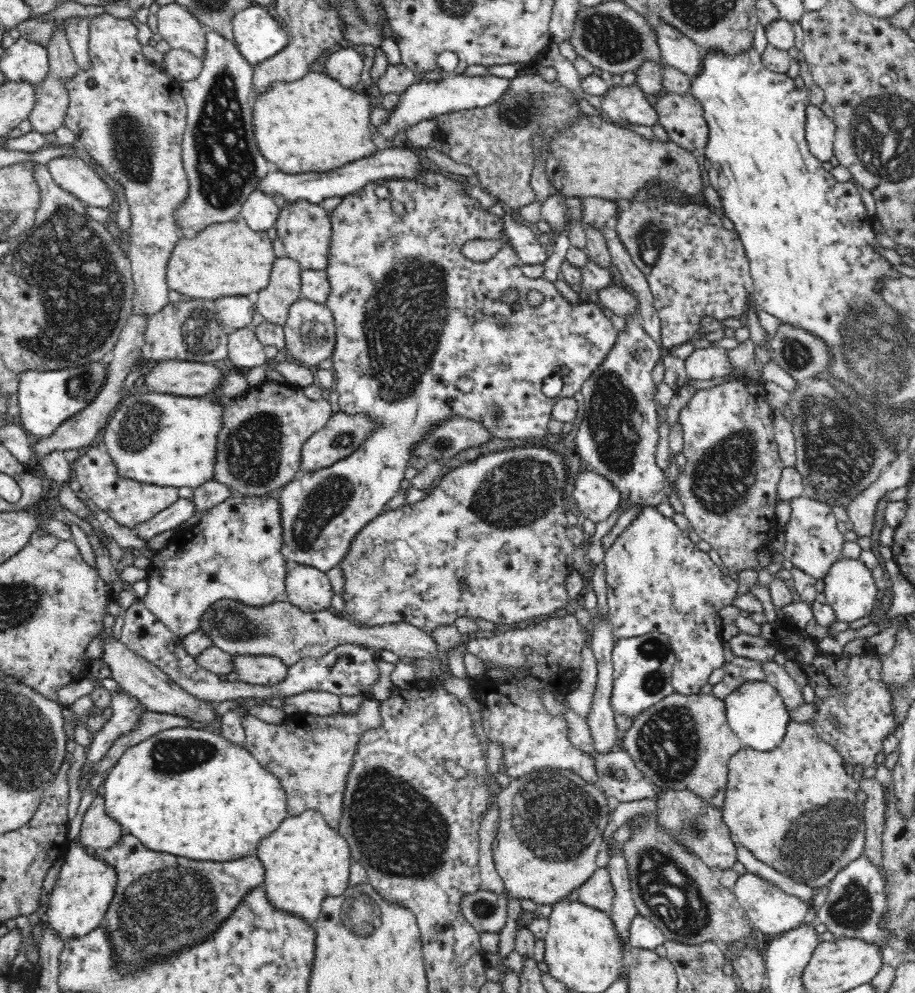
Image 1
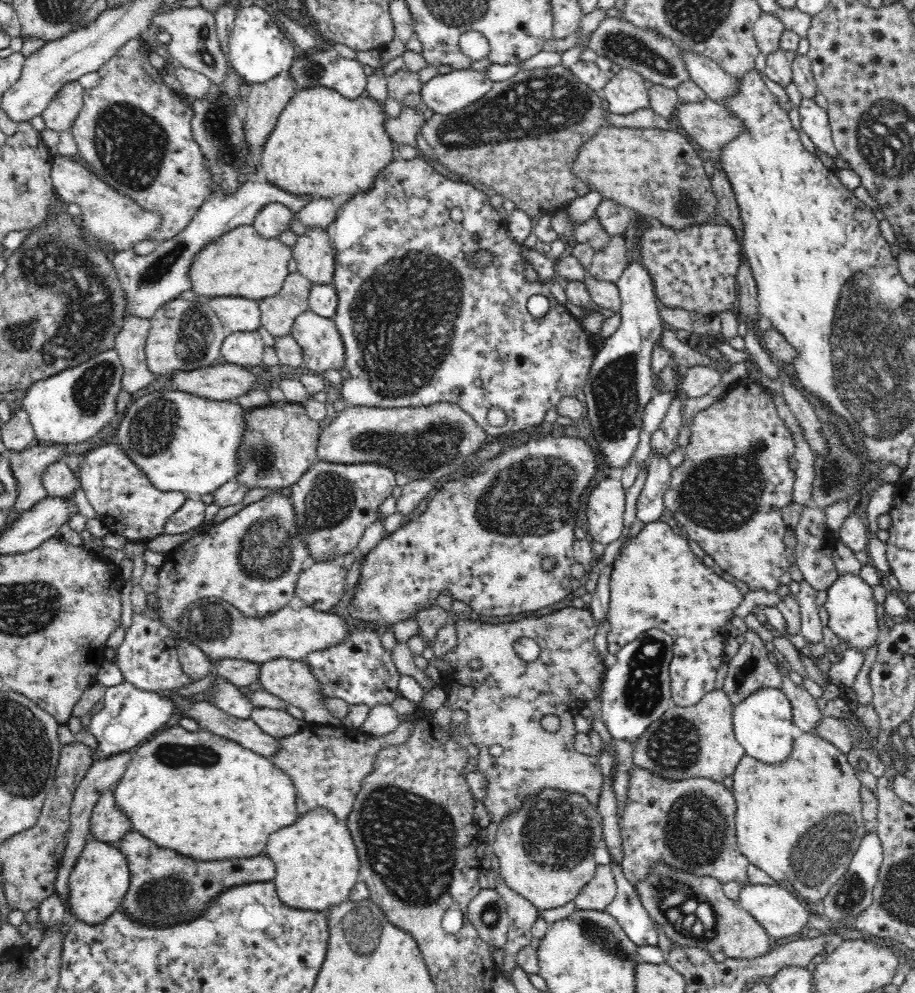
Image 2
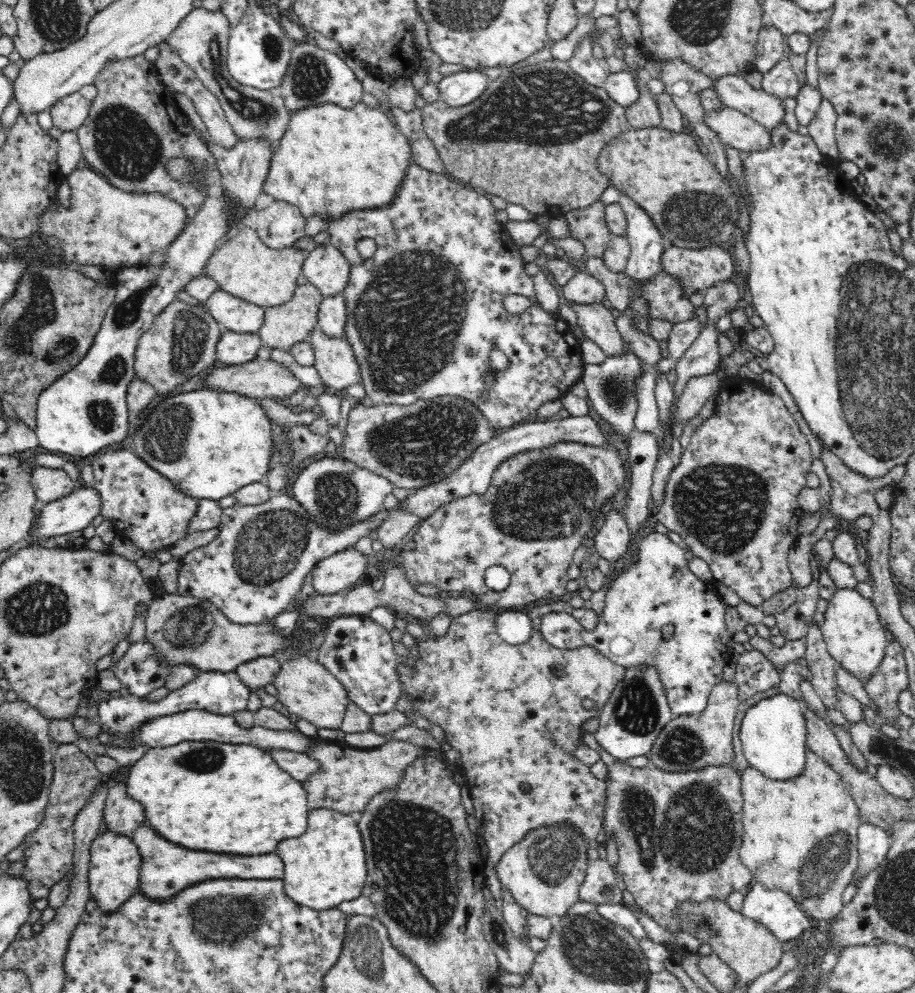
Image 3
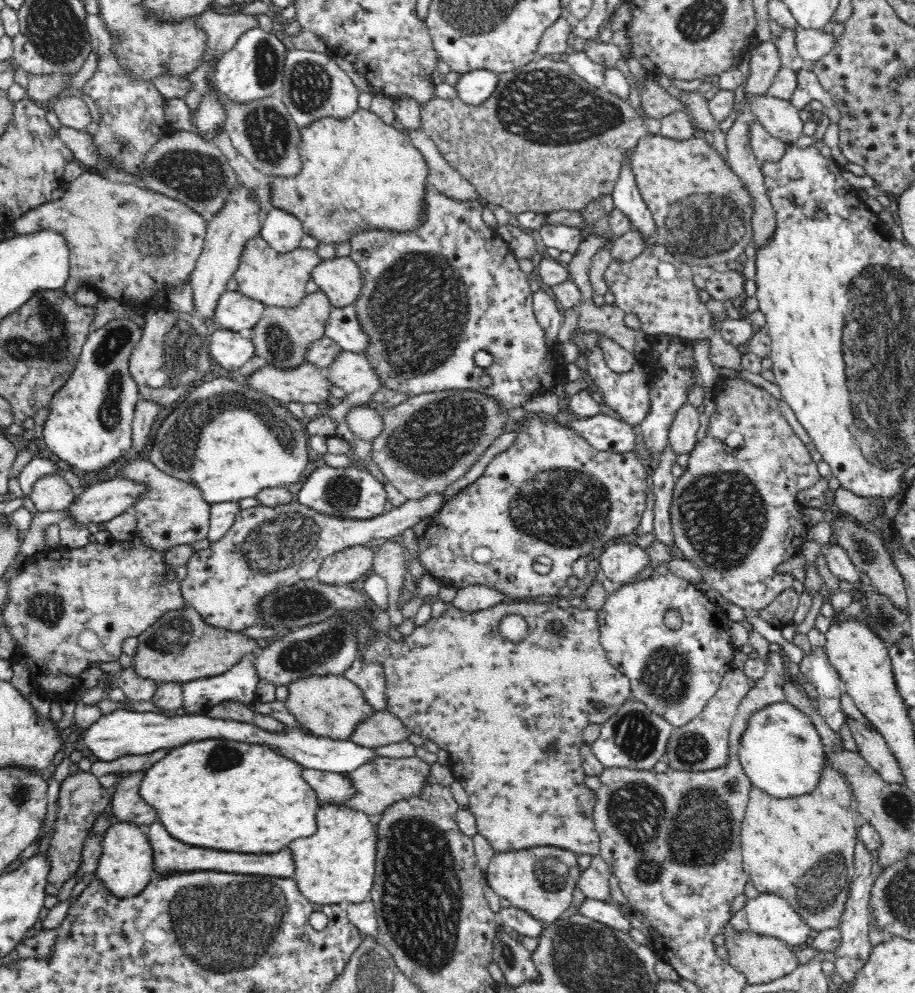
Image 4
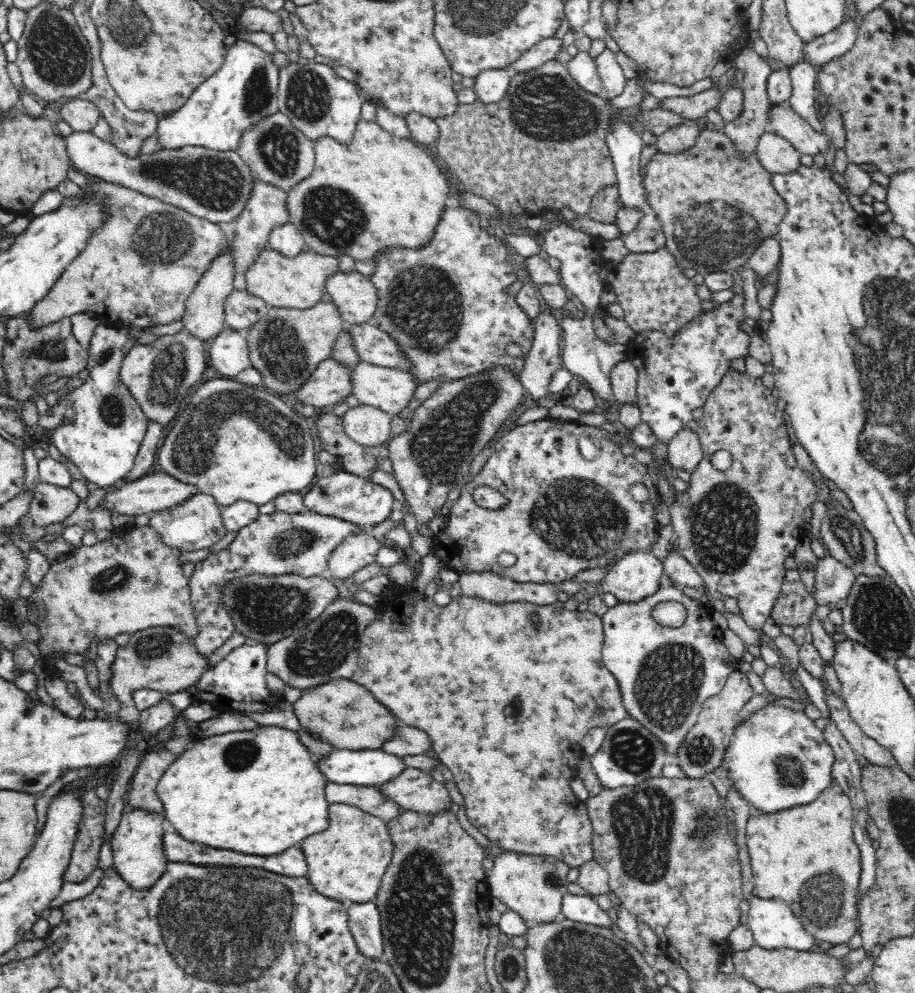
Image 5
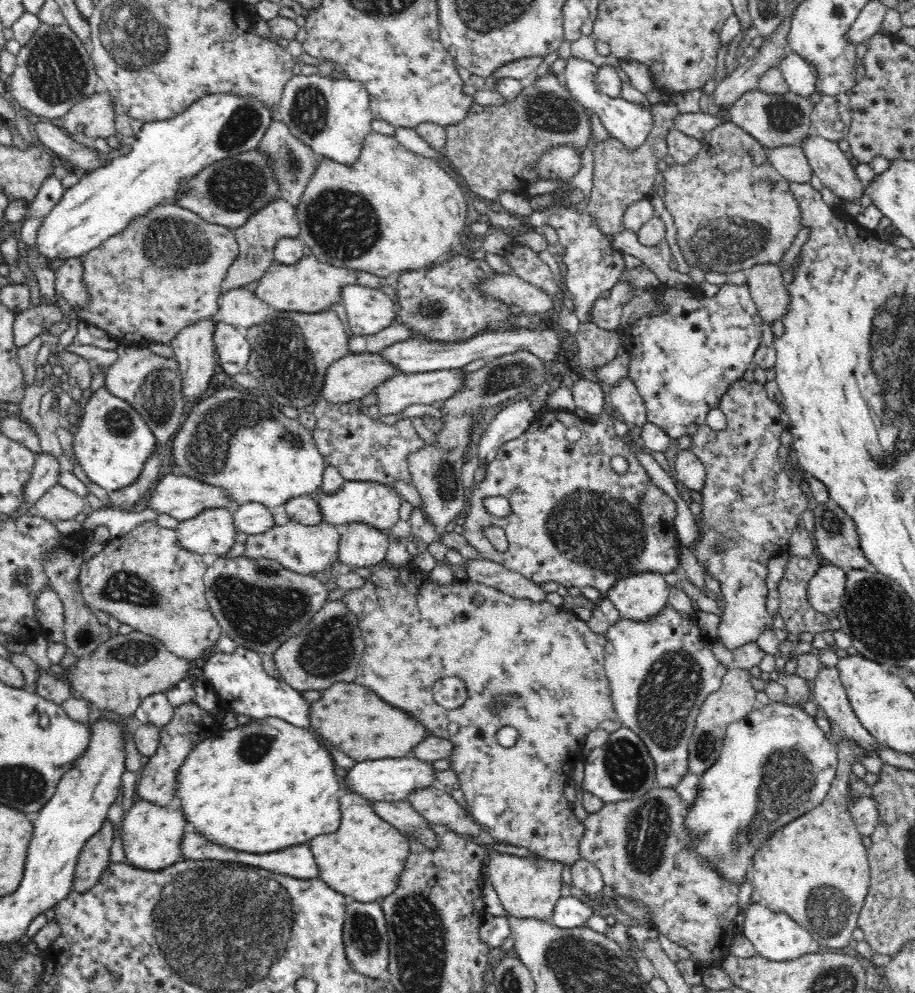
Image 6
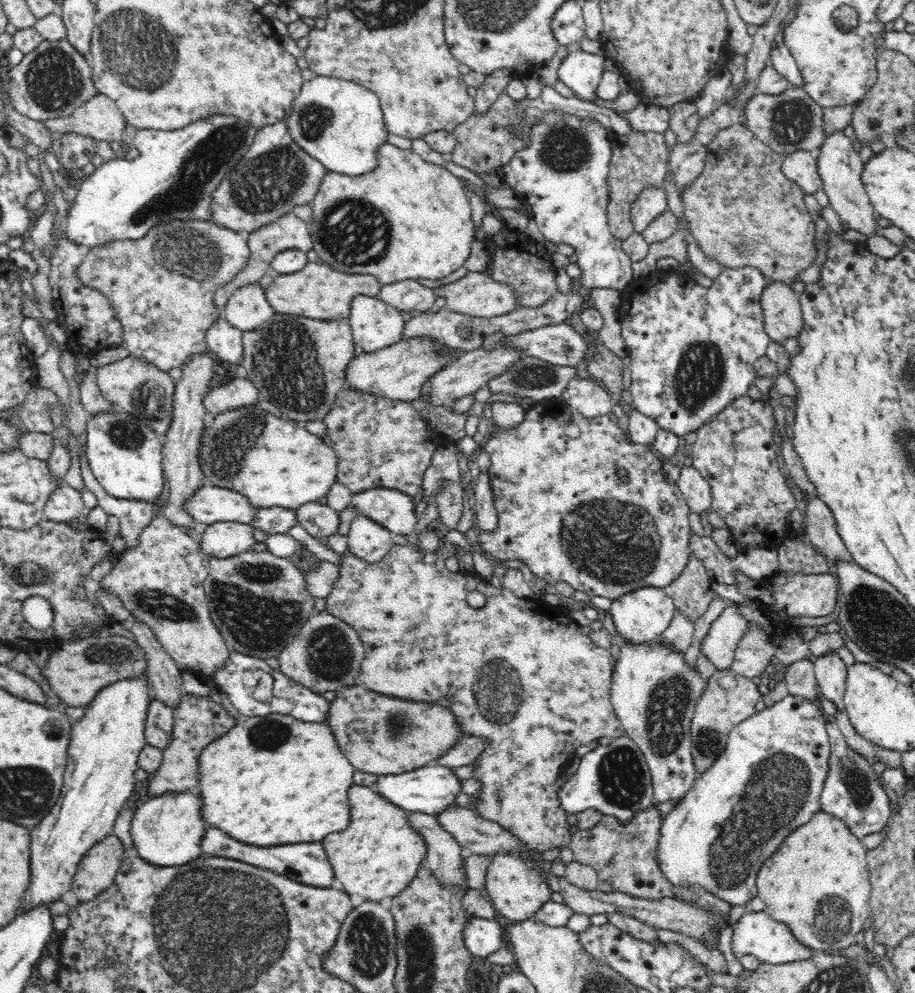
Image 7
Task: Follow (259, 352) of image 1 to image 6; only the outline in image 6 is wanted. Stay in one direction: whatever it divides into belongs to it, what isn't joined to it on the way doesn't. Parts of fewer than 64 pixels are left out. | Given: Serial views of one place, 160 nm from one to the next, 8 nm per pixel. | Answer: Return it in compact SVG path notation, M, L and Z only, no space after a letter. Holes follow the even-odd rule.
M214 321L214 334L212 334L217 362L223 371L230 376L245 371L251 354L245 332L225 322Z

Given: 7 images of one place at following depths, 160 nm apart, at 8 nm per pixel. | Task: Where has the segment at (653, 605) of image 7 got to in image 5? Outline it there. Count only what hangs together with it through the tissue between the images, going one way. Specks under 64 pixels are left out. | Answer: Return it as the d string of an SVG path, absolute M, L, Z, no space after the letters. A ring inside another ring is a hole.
M628 554L609 569L600 583L604 591L613 594L619 602L638 604L660 590L663 564L654 554Z

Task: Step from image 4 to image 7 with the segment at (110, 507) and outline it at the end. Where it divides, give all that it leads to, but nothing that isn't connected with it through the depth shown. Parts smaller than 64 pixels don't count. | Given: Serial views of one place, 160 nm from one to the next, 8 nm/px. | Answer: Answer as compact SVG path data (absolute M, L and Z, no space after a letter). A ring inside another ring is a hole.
M203 486L185 504L185 509L198 523L232 521L251 526L258 507L252 506L243 494L229 488Z

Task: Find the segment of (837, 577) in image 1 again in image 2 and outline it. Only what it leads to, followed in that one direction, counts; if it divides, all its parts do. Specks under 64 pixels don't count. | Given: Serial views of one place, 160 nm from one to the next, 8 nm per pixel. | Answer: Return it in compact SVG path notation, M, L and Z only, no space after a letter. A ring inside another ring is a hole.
M844 574L828 588L828 597L824 604L829 616L827 627L846 643L848 649L860 651L862 654L877 646L880 636L877 604L872 589L860 576Z

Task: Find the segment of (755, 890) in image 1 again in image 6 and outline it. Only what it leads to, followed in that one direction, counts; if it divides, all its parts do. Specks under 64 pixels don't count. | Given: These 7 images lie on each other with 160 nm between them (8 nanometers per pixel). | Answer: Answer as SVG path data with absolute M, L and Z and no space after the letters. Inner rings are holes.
M752 903L745 912L742 934L752 943L758 955L768 960L787 961L818 953L820 944L806 929L800 927L786 913L772 912L760 903Z

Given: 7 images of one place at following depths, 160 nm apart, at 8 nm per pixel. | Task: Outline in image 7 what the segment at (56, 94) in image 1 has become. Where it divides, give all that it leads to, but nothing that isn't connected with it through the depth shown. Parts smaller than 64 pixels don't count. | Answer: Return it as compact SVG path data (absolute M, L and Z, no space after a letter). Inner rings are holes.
M98 95L76 108L72 116L44 122L53 134L72 131L76 135L88 136L96 142L109 144L121 141L128 126L117 105L108 96Z

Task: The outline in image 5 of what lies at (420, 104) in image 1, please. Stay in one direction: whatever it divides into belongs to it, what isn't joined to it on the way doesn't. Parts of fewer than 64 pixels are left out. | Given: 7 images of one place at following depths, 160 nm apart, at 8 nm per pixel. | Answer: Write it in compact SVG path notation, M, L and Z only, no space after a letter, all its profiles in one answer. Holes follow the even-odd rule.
M507 69L487 70L476 78L476 86L473 90L476 91L480 103L494 103L506 98L510 82L512 82L512 74L508 74Z

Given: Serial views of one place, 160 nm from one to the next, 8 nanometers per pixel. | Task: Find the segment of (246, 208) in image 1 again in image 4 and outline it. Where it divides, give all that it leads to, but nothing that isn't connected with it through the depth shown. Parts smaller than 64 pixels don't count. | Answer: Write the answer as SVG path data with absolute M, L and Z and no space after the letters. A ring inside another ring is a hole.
M275 207L262 219L260 229L260 236L280 253L300 248L300 240L304 238L302 223Z

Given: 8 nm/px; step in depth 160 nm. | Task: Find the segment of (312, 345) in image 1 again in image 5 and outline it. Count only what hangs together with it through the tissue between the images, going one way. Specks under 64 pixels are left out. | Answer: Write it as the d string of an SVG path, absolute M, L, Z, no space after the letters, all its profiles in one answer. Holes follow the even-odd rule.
M360 361L353 366L352 394L358 398L361 405L373 406L390 416L401 416L404 409L408 407L415 397L415 392L422 382L417 380L410 370L406 368L386 368L383 366L374 366L373 364Z

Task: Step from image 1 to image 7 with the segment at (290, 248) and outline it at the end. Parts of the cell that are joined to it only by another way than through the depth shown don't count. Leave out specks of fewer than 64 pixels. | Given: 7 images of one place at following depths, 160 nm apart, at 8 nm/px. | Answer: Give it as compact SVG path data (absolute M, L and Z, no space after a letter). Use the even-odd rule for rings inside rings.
M355 296L347 321L353 332L353 341L366 354L390 348L404 340L402 313L382 299Z

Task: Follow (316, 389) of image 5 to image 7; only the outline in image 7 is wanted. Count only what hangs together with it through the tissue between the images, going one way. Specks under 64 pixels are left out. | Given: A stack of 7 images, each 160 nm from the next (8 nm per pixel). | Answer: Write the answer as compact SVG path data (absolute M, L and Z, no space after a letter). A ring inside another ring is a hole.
M427 336L404 339L390 348L355 356L347 368L347 387L394 400L413 401L420 397L424 386L436 373L454 363L460 355L461 352L440 345Z

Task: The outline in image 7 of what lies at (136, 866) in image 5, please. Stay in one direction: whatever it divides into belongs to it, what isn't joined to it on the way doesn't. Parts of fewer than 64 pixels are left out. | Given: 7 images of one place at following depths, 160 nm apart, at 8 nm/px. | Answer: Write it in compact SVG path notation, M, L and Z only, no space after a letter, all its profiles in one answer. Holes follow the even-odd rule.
M198 790L170 792L143 803L136 809L130 828L136 854L146 862L158 866L180 866L203 856L200 842L206 832L202 820L202 797Z

